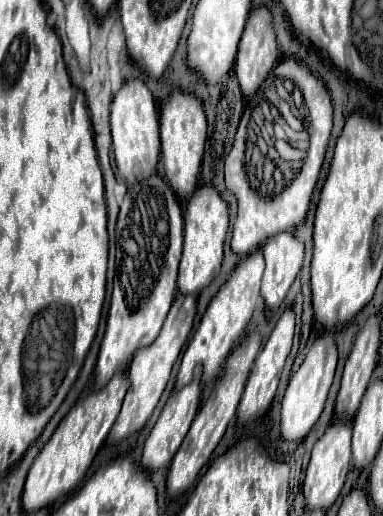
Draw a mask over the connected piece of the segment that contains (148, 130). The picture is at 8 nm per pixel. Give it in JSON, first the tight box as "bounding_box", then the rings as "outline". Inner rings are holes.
{"bounding_box":[111,79,159,181],"outline":[[[127,79],[115,93],[111,103],[111,133],[113,151],[119,173],[125,181],[141,181],[149,177],[159,161],[159,113],[151,91],[141,79]]]}

